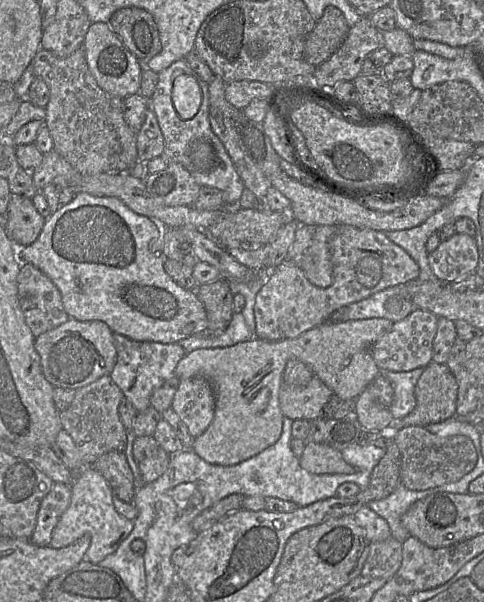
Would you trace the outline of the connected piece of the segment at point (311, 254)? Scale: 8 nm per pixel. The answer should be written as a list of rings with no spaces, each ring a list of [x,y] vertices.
[[[316,226],[311,245],[297,260],[306,278],[319,288],[327,288],[333,282],[329,241],[338,226]]]

